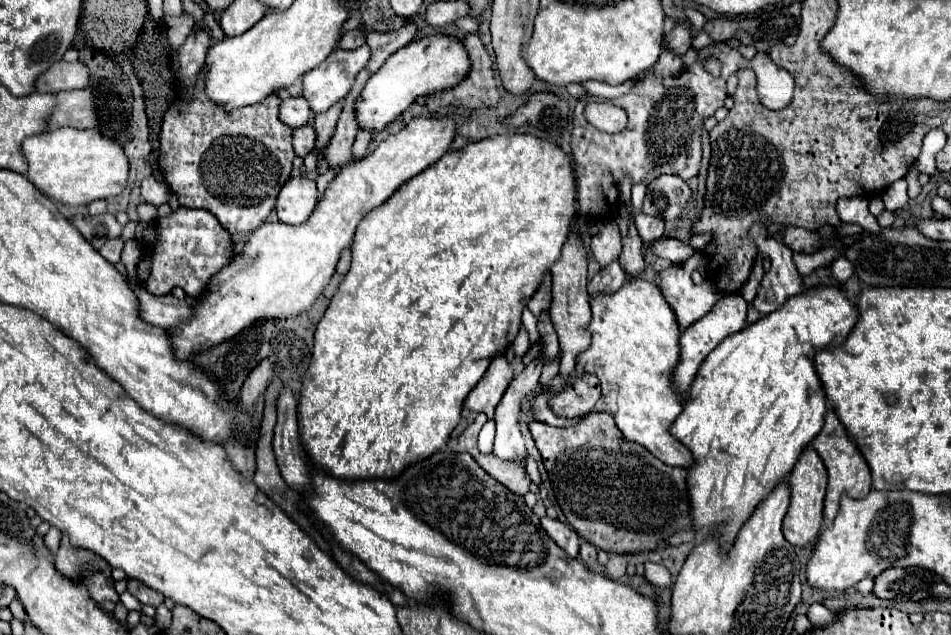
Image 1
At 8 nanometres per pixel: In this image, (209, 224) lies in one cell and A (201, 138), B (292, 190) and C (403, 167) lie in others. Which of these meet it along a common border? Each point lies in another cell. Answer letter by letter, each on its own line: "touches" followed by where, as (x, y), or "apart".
A: touches (213, 215)
B: apart
C: touches (213, 278)

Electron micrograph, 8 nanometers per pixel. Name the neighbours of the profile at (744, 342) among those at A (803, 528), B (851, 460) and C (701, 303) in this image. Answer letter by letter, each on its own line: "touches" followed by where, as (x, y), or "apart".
A: touches (797, 460)
B: touches (822, 427)
C: apart

